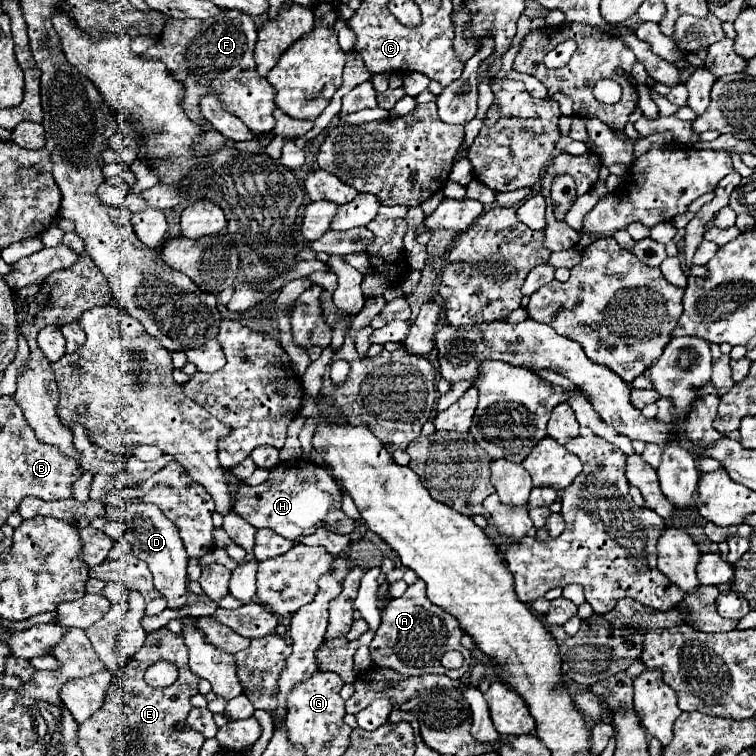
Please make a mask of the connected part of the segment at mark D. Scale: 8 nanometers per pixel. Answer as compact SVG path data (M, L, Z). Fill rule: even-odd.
M133 503L129 507L119 508L121 521L125 521L127 531L125 539L131 543L133 555L141 561L147 563L155 589L167 599L169 609L181 609L187 605L187 551L183 547L183 541L175 529L175 525L155 507L155 505L145 505L145 503Z

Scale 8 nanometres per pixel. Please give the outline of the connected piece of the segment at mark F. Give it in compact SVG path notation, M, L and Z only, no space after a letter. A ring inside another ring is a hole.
M225 11L217 17L197 21L197 19L167 19L167 25L161 33L161 43L155 47L149 47L145 57L161 59L167 69L185 85L185 113L199 121L207 123L199 111L201 101L201 87L209 87L209 91L215 91L223 105L237 115L251 133L265 135L271 133L275 127L276 91L265 79L261 79L255 71L253 61L253 47L257 41L257 27L251 17L237 11Z

